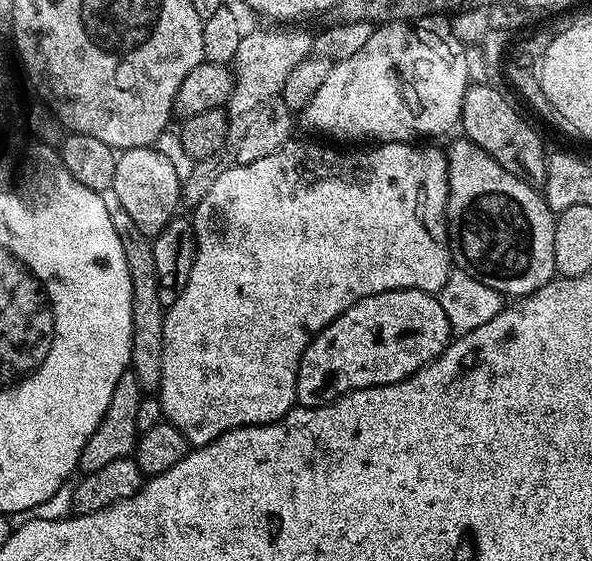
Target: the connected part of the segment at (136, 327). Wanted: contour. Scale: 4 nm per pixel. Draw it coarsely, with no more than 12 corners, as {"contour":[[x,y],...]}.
{"contour":[[121,206],[112,219],[132,277],[132,361],[141,391],[162,380],[166,308],[154,252]]}

